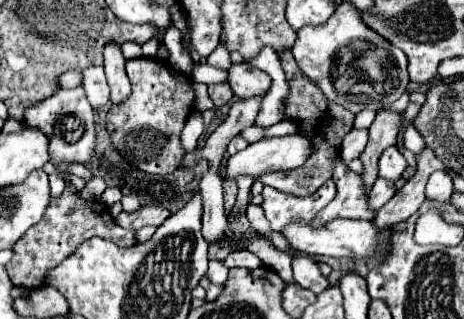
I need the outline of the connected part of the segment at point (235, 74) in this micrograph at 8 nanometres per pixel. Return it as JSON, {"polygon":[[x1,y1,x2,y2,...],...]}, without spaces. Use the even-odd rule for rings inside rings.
{"polygon":[[246,63,232,65,228,75,230,75,228,83,230,83,234,95,240,97,240,99,264,97,270,91,270,85,272,85,272,79,264,71,254,69]]}

